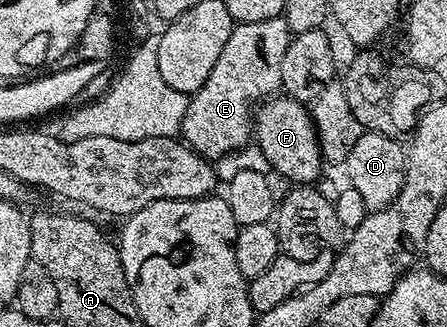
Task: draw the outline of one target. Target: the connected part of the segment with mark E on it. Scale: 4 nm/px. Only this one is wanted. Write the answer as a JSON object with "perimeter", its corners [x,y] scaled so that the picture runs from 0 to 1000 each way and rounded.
{"perimeter":[[[631,52],[528,70],[521,101],[512,101],[512,125],[503,125],[503,150],[494,150],[494,174],[485,174],[485,199],[477,199],[477,223],[468,223],[459,260],[423,300],[405,398],[407,434],[465,492],[483,492],[499,471],[559,440],[566,330],[631,269],[629,187],[638,187],[638,150],[647,150],[653,116]]]}

